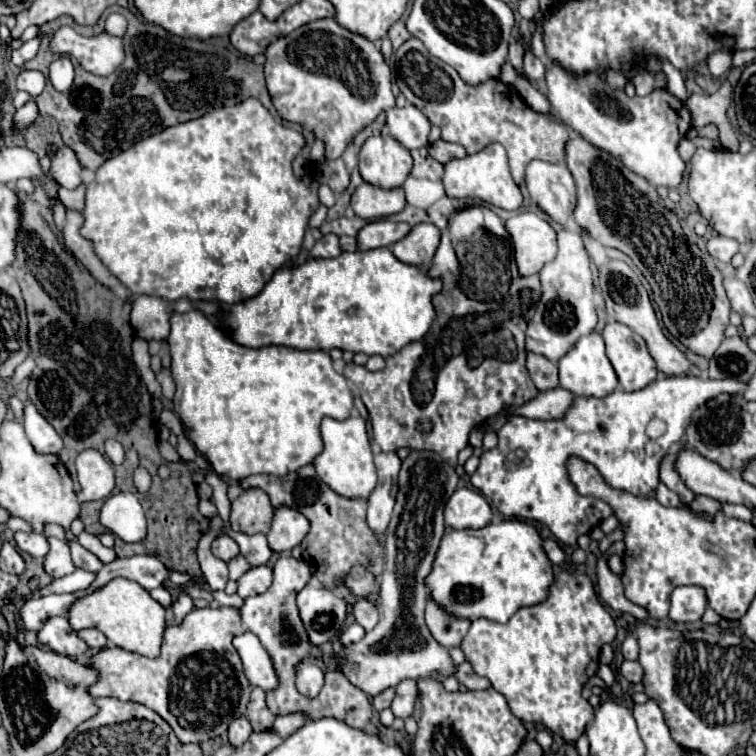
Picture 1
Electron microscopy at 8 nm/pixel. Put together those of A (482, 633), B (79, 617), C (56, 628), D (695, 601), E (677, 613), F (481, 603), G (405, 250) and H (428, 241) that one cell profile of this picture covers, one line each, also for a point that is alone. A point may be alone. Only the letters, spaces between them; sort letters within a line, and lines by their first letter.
A
B
C
D E
F
G H

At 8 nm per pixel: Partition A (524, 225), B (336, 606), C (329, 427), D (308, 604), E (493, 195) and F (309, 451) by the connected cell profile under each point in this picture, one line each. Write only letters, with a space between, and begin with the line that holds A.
A
B D
C
E
F

